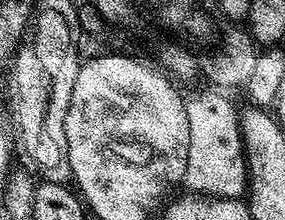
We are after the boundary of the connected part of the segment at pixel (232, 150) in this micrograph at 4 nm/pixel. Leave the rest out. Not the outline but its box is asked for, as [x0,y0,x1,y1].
[183,80,249,199]

